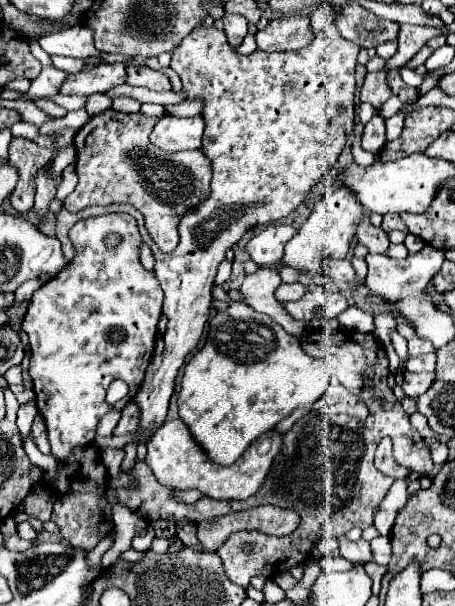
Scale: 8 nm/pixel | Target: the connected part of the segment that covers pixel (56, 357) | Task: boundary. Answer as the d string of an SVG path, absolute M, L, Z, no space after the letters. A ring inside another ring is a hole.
M118 212L78 220L70 230L70 240L74 244L76 256L66 264L64 270L60 270L54 278L42 284L40 290L34 292L22 322L22 330L30 338L32 358L28 374L34 382L36 408L46 422L52 456L58 462L66 462L74 448L92 444L100 418L112 408L106 404L106 390L112 380L124 380L130 388L126 398L116 402L114 408L122 410L134 398L154 356L154 342L158 334L156 324L162 316L160 284L154 272L144 270L140 264L142 236L134 216ZM110 234L120 236L120 242L112 248L106 246L106 238Z

